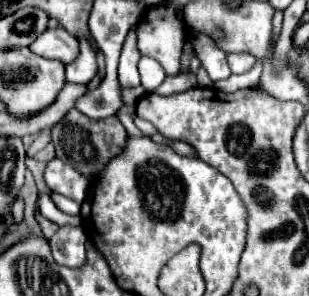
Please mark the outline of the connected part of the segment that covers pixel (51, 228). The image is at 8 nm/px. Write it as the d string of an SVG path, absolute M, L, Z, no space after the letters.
M36 208L36 212L34 212L34 216L36 216L38 224L42 226L42 232L44 232L44 236L50 240L50 238L54 236L54 232L58 230L58 224L54 224L54 222L48 220L48 218L44 218L44 216L40 214L40 210L38 210L38 208Z

